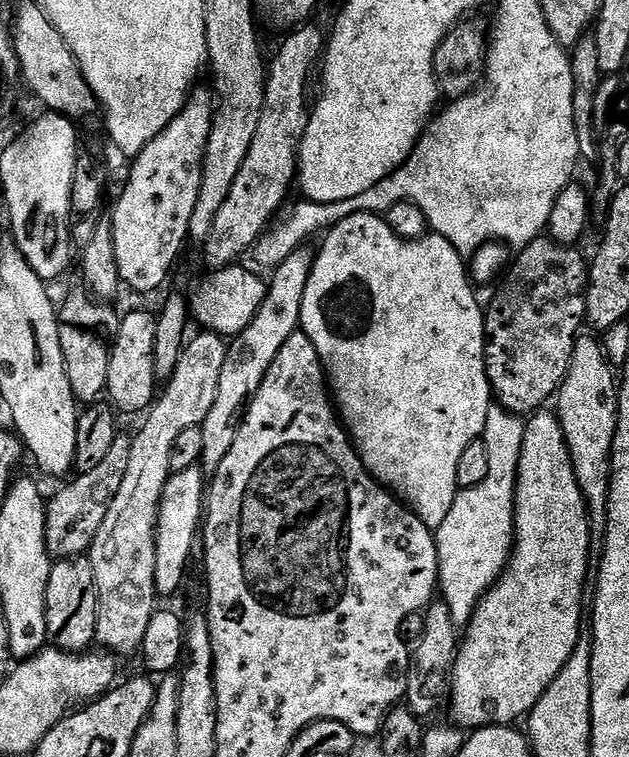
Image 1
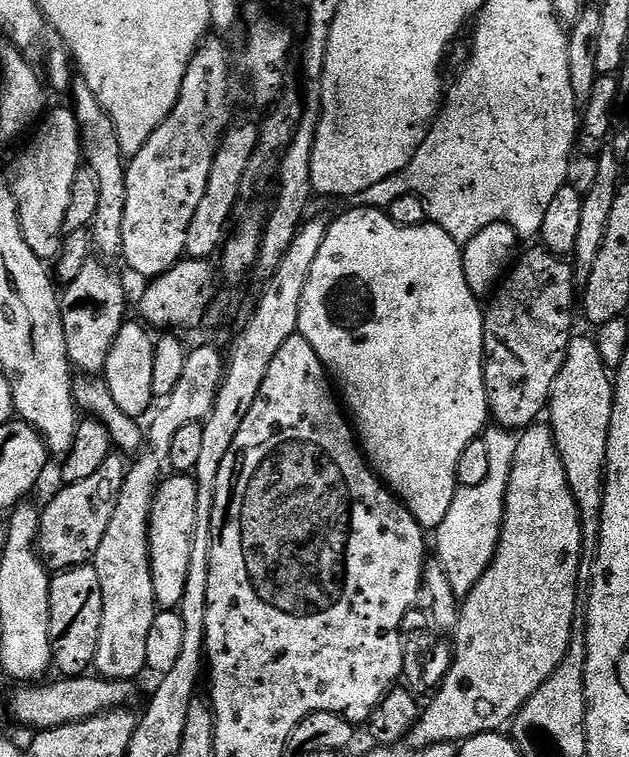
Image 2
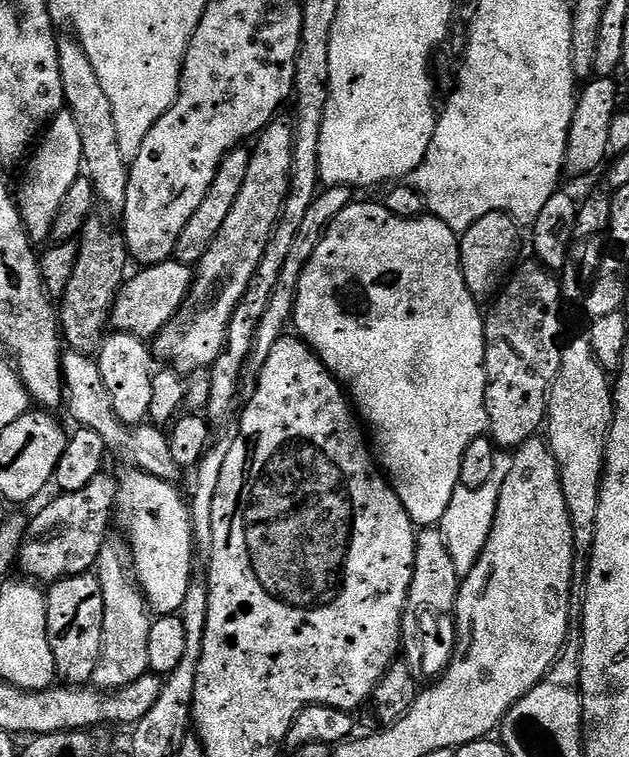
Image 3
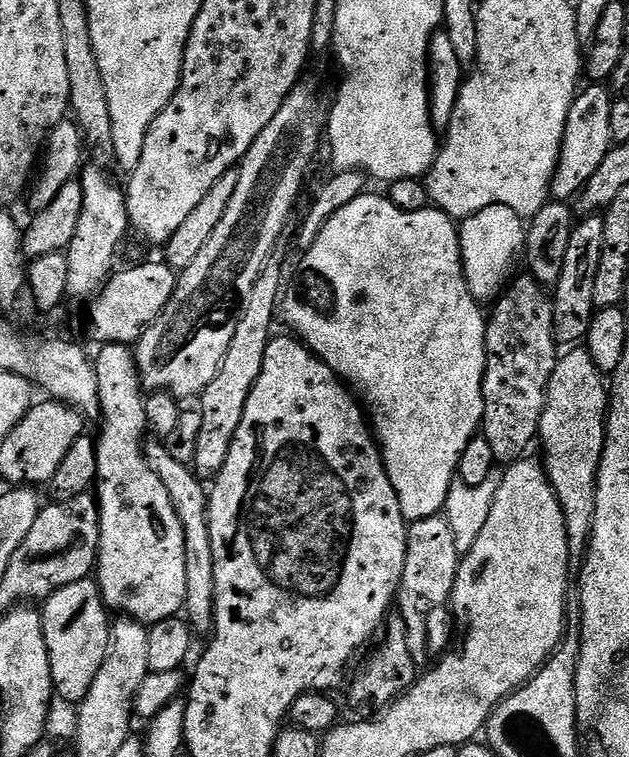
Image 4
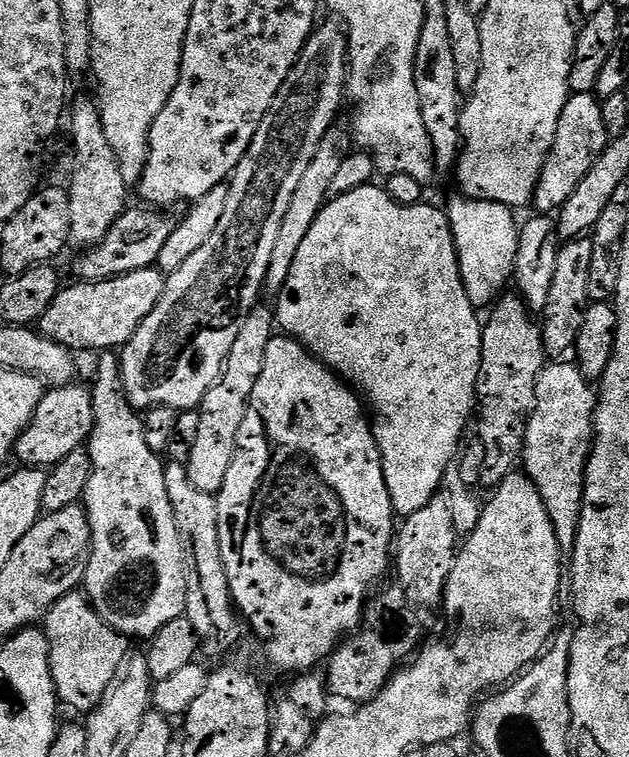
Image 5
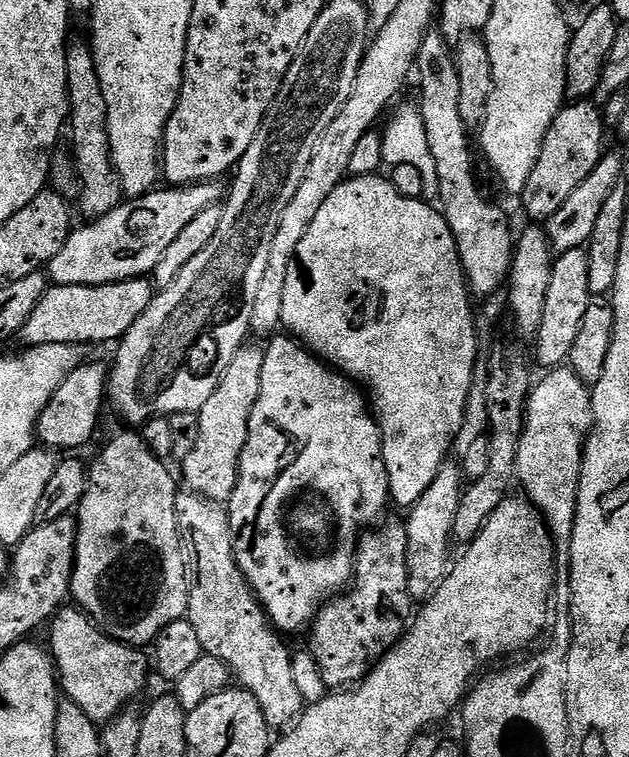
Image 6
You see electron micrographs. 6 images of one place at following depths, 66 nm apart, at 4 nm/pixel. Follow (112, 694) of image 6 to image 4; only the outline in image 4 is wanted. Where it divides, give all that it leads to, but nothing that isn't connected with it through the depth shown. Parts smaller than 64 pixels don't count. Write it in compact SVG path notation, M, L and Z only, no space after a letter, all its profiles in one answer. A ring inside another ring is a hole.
M92 578L70 582L70 586L62 586L62 590L43 601L40 621L50 658L52 691L59 699L61 696L69 700L72 706L86 698L90 686L94 686L94 678L98 678L98 670L102 670L112 637L108 616L110 609L100 594L99 583Z

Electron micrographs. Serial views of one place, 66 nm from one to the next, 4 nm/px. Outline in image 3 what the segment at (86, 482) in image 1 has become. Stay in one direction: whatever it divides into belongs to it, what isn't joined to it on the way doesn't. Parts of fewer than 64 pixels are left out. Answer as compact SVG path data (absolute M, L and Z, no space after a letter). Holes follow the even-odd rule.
M100 472L90 481L90 486L82 486L82 490L56 494L36 517L31 517L18 557L25 577L51 586L67 576L80 576L95 569L102 546L110 539L108 527L112 520L114 524L118 480L110 472Z

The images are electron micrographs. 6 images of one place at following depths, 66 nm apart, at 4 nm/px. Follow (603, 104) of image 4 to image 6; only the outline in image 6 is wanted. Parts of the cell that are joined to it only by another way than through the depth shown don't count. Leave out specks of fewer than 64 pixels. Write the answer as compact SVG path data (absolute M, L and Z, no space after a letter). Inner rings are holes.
M587 99L565 103L553 120L542 142L541 152L530 170L529 180L522 193L524 212L532 222L547 222L554 213L574 194L586 174L598 166L601 156L605 155L604 133L606 127L601 109Z

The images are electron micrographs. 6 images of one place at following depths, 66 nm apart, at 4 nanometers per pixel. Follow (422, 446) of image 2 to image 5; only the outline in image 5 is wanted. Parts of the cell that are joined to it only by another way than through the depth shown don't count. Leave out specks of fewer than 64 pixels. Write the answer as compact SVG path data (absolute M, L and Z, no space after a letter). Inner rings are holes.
M369 182L361 188L333 195L321 208L306 238L302 238L302 246L298 246L298 254L294 254L294 262L290 266L290 274L286 278L284 289L278 293L277 300L280 301L274 304L274 320L281 333L299 340L316 359L324 361L349 385L357 389L364 388L363 395L365 397L368 395L376 403L381 416L380 428L378 424L378 443L384 459L386 484L392 495L392 505L397 517L405 518L426 507L436 493L441 491L443 484L440 483L443 482L448 467L451 464L453 467L461 451L460 439L468 428L468 419L471 416L473 419L477 411L476 387L480 385L484 333L481 317L476 317L476 308L487 309L495 305L505 291L503 288L513 283L521 225L518 220L516 224L517 213L513 209L493 200L473 200L470 196L456 194L456 197L448 204L447 216L442 209L431 208L428 202L399 204L394 198L390 198L387 190L383 187L375 188L374 185L375 183Z

